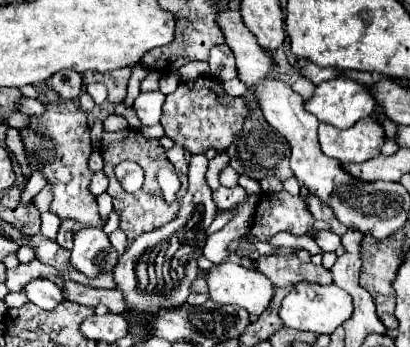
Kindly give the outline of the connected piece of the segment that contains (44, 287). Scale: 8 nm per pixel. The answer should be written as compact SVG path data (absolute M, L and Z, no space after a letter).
M36 278L30 284L26 284L24 292L26 292L28 302L36 304L42 310L52 310L52 308L56 308L60 304L60 300L64 300L58 286L54 282L44 280L44 278Z

